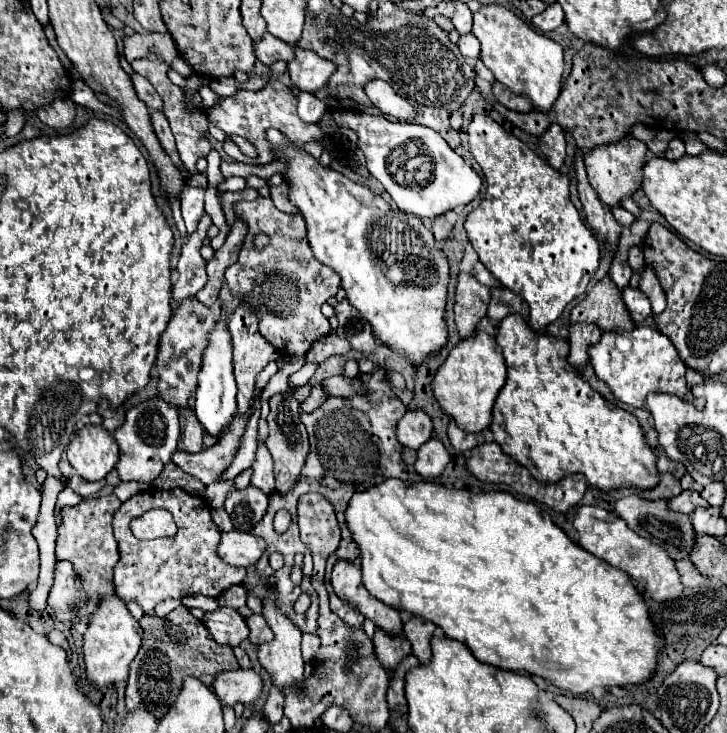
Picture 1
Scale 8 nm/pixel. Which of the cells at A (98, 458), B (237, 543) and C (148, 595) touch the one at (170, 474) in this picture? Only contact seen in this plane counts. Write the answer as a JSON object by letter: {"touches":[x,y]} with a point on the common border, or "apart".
{"A":"apart","B":"apart","C":{"touches":[181,489]}}

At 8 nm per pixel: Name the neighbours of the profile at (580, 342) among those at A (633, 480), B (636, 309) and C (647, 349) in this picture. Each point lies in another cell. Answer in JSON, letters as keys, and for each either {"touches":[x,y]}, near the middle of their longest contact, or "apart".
{"A":{"touches":[568,355]},"B":"apart","C":{"touches":[593,344]}}

